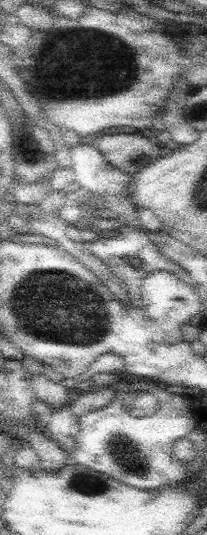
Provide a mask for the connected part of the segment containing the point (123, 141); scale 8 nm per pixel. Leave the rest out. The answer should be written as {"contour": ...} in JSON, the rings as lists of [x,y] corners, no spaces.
{"contour":[[[109,134],[95,138],[99,151],[115,168],[137,174],[161,156],[159,142],[139,134]]]}

